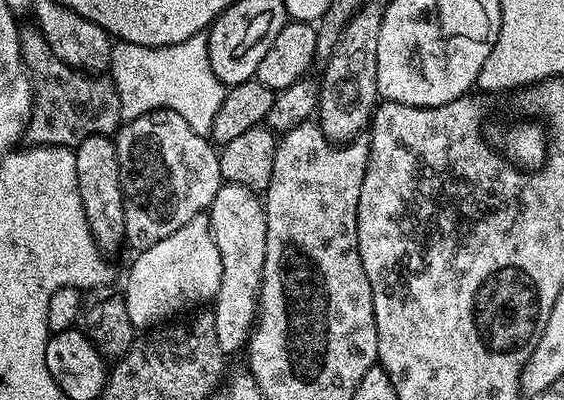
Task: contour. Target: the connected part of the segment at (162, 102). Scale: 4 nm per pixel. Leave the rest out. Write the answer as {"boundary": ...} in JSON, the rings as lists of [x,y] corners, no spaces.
{"boundary":[[[202,34],[159,48],[115,43],[110,50],[108,76],[118,91],[123,121],[135,120],[155,108],[167,108],[180,114],[196,134],[205,137],[209,137],[216,110],[220,110],[220,102],[226,97],[227,85],[212,74],[208,42]]]}

